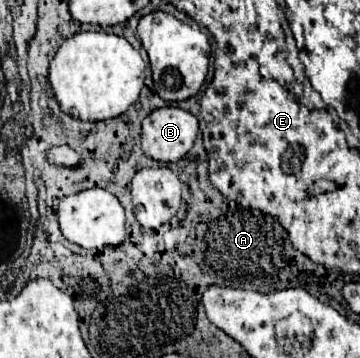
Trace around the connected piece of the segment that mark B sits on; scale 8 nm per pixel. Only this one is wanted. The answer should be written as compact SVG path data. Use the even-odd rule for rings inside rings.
M161 107L143 119L143 151L155 161L173 163L187 155L199 133L197 117L181 107Z

